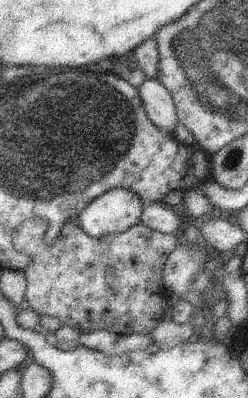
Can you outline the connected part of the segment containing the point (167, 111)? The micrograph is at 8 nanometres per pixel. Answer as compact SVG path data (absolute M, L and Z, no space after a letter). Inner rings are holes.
M145 79L138 88L145 112L149 120L159 129L167 131L172 137L186 138L183 130L179 127L169 91L157 79Z

